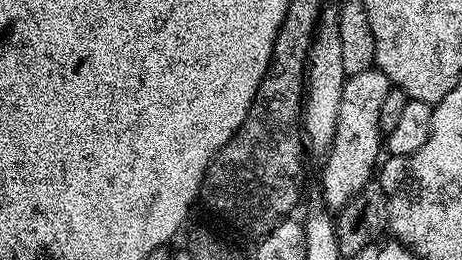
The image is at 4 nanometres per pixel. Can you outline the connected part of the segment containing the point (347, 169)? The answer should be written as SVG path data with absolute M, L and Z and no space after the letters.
M377 68L347 77L342 89L340 112L336 116L336 136L332 140L330 150L324 155L323 162L326 163L322 166L322 198L327 202L327 204L325 203L327 207L341 208L344 204L348 204L348 200L352 200L352 196L356 196L356 192L360 192L372 180L373 174L370 173L373 170L375 173L380 162L378 153L381 155L384 150L384 135L379 121L380 106L390 90L391 84L388 76L384 76L384 72L380 72Z

